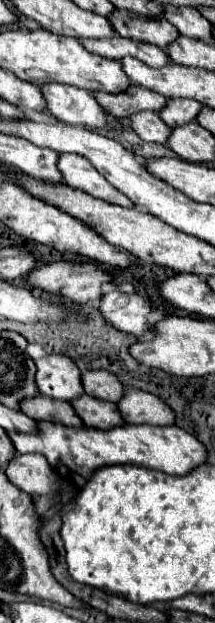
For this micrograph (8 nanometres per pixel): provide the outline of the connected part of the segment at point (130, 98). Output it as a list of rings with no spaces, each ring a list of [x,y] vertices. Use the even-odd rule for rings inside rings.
[[[131,83],[127,91],[121,91],[117,95],[113,93],[105,93],[105,91],[95,91],[93,97],[97,99],[97,103],[103,107],[103,111],[107,115],[113,115],[117,119],[125,119],[129,115],[133,115],[135,111],[159,111],[167,99],[163,99],[163,95],[143,89],[141,85]]]

